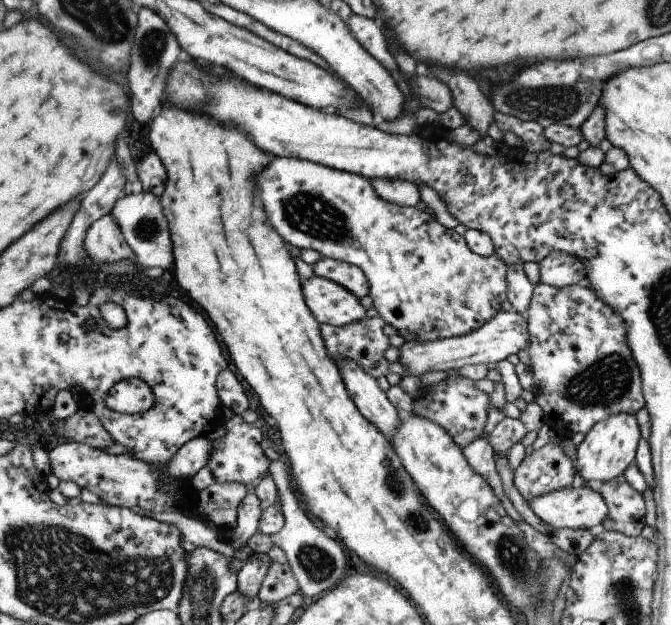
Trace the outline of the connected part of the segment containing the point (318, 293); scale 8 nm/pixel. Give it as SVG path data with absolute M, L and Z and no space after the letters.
M315 273L306 280L303 290L307 304L321 324L341 327L367 318L367 308L361 304L360 298L339 283Z

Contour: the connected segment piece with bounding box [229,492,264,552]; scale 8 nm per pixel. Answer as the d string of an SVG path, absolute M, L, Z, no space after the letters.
M254 492L247 494L245 500L238 505L237 512L237 526L229 542L234 552L248 546L247 542L260 532L260 521L264 512L259 496Z

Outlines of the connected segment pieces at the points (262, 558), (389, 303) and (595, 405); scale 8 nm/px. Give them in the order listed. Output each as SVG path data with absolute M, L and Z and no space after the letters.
M267 553L252 554L238 572L238 591L243 593L249 602L253 602L257 597L272 565L271 558Z
M275 157L271 166L267 166L267 170L263 170L263 174L259 174L258 200L256 202L263 204L263 208L270 216L271 224L275 226L275 230L278 230L279 234L286 239L286 242L295 246L295 248L314 249L324 257L347 261L362 268L370 279L370 297L373 300L377 315L383 318L389 326L392 326L396 330L396 334L402 336L405 341L431 342L471 334L471 332L479 330L492 318L495 318L495 315L502 311L503 302L508 300L510 283L507 276L510 273L510 265L503 258L499 258L497 254L487 257L475 254L475 251L471 250L469 244L467 244L464 235L455 232L454 228L445 228L441 222L437 222L433 212L426 207L402 207L388 200L383 200L378 191L375 190L374 183L363 175L335 170L330 166L299 158Z
M581 282L573 286L567 285L565 288L555 288L551 284L536 284L531 306L525 316L527 317L527 322L530 323L531 346L529 346L528 351L531 354L531 360L533 360L533 364L529 367L533 376L533 384L531 386L531 392L534 395L533 402L541 405L544 410L544 423L555 430L558 436L572 437L577 432L586 435L598 422L607 420L607 418L611 418L615 414L637 414L639 409L644 407L645 399L641 392L639 366L633 352L631 352L630 339L627 338L627 322L613 306L609 306L607 302L599 298L588 283Z

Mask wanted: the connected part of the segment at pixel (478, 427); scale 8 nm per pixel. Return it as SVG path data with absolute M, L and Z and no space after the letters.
M457 371L450 372L445 380L431 386L427 391L420 391L416 396L413 413L421 418L431 420L431 422L439 423L459 446L465 448L475 440L480 439L485 433L485 424L487 424L487 406L492 405L490 395L485 394L474 386L474 381L465 378Z

